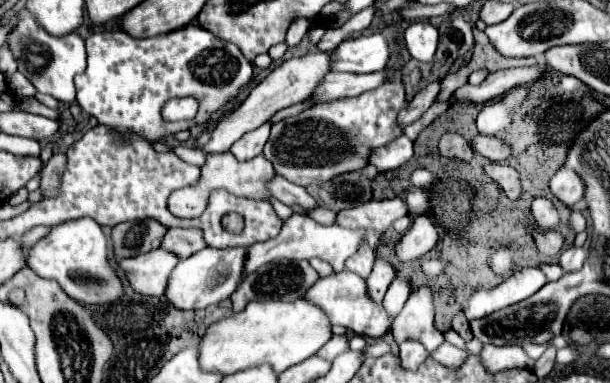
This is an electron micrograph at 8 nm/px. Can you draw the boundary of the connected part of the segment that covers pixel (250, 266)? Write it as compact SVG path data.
M294 213L294 215L290 215L284 221L284 227L282 227L282 231L280 231L278 237L248 247L242 279L246 275L254 273L256 269L260 269L262 265L266 265L270 261L276 261L276 259L312 259L312 257L320 257L322 261L328 261L334 267L334 273L340 273L344 269L344 261L352 253L356 253L356 249L360 245L360 239L364 239L364 237L368 237L370 247L376 249L376 245L380 241L380 235L378 233L372 233L372 231L350 231L350 229L344 229L344 227L338 227L338 225L328 225L326 227L326 225L316 223L310 217L304 217L304 215L296 215Z

